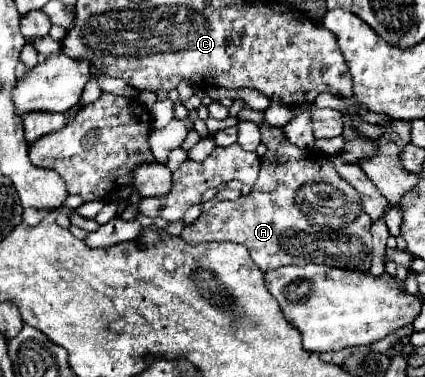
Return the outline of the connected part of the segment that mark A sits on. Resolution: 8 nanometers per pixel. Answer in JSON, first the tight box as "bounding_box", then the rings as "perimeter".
{"bounding_box":[181,122,371,272],"perimeter":[[[263,122],[259,128],[261,142],[267,146],[267,152],[261,160],[261,172],[257,182],[253,184],[251,194],[241,196],[233,202],[217,202],[207,214],[201,214],[193,226],[183,228],[181,238],[191,246],[203,242],[243,244],[261,272],[277,270],[287,264],[325,264],[367,272],[371,266],[371,218],[363,212],[355,188],[337,174],[335,166],[331,164],[331,160],[327,160],[327,156],[313,150],[301,150],[287,142],[283,128],[269,126],[267,122]]]}

